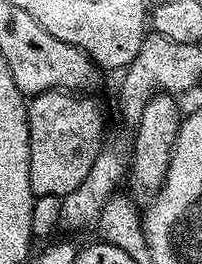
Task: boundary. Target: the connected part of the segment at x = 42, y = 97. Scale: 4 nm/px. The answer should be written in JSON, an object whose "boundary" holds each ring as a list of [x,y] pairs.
{"boundary":[[[49,90],[29,99],[26,119],[30,137],[32,192],[35,196],[63,199],[83,183],[84,176],[91,171],[97,154],[102,150],[102,110],[90,96],[68,90]]]}

